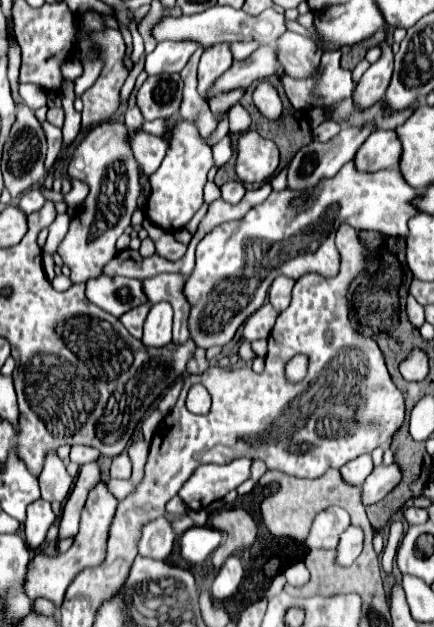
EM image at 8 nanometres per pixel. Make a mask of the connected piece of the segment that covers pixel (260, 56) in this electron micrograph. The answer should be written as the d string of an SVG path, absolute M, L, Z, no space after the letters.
M260 46L252 56L242 62L234 62L220 80L216 80L210 98L218 92L232 88L248 88L256 80L266 80L278 72L278 50L274 46Z

